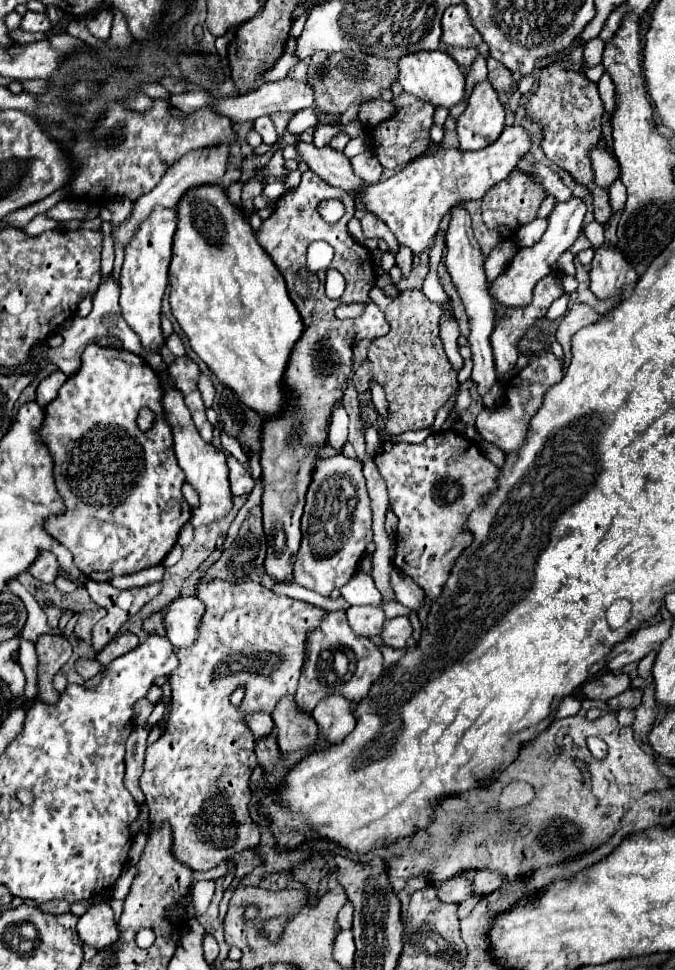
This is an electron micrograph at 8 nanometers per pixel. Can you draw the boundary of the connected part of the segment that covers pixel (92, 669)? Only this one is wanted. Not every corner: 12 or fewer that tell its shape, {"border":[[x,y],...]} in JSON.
{"border":[[77,658],[81,678],[93,678],[101,664],[95,658]]}

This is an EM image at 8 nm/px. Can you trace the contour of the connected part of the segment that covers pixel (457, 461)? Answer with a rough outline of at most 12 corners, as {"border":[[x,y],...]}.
{"border":[[453,430],[375,456],[433,602],[499,468]]}

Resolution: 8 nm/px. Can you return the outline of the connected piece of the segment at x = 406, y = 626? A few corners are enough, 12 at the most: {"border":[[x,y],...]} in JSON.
{"border":[[405,616],[383,624],[381,642],[405,648],[411,624]]}

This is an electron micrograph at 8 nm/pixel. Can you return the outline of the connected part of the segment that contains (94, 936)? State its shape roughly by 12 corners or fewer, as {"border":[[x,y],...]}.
{"border":[[109,902],[79,916],[77,932],[97,950],[119,932]]}

